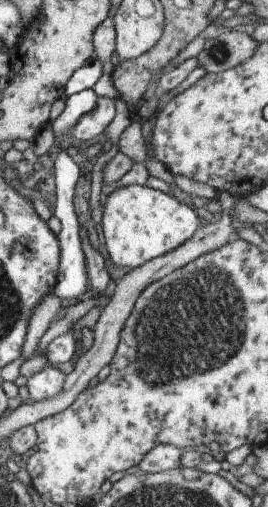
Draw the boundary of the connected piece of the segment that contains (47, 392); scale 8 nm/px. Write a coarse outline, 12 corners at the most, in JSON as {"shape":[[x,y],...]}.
{"shape":[[46,366],[26,379],[32,402],[59,394],[64,376]]}

